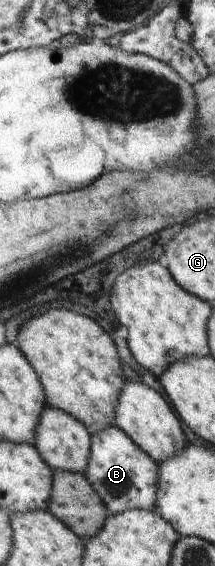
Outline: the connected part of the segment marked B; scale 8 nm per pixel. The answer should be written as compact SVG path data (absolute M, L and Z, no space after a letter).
M108 426L102 432L90 435L90 456L88 468L83 475L90 482L94 492L100 496L110 514L139 508L156 511L156 486L158 486L158 463L150 458L118 426Z

